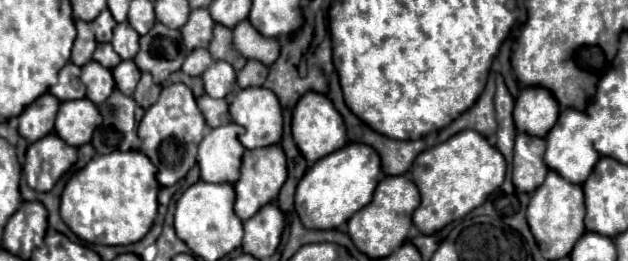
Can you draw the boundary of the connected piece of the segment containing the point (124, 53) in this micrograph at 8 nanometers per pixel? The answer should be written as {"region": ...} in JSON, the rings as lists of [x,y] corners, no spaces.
{"region":[[[124,21],[124,23],[118,23],[114,29],[112,47],[116,49],[116,53],[120,53],[122,59],[132,59],[140,49],[138,39],[140,39],[140,35],[130,27],[128,21]]]}

